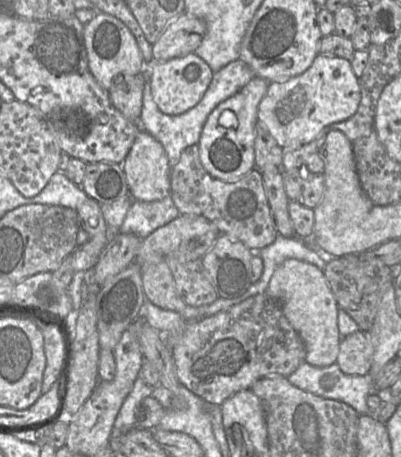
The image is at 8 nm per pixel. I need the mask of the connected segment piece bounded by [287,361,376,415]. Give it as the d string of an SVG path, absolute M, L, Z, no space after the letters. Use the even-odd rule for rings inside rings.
M304 361L287 378L301 390L346 403L359 415L367 413L367 397L376 392L374 379L368 373L348 375L336 363L328 367L316 367Z

